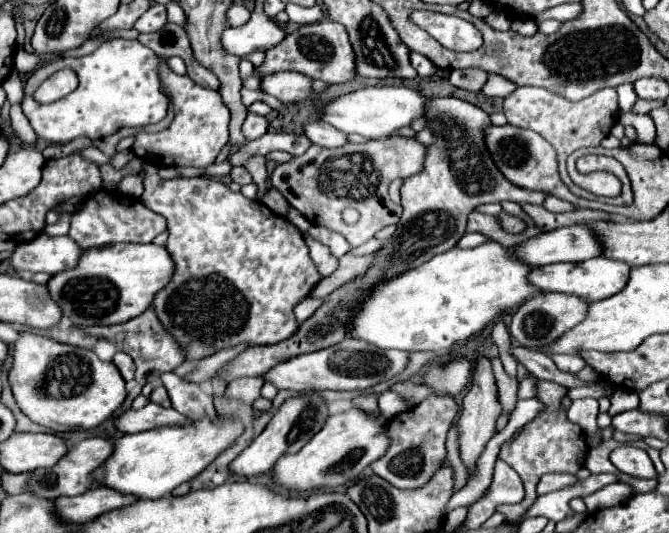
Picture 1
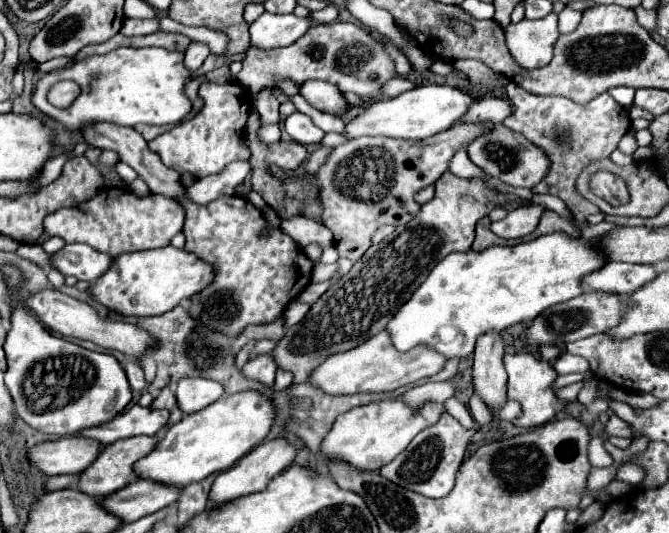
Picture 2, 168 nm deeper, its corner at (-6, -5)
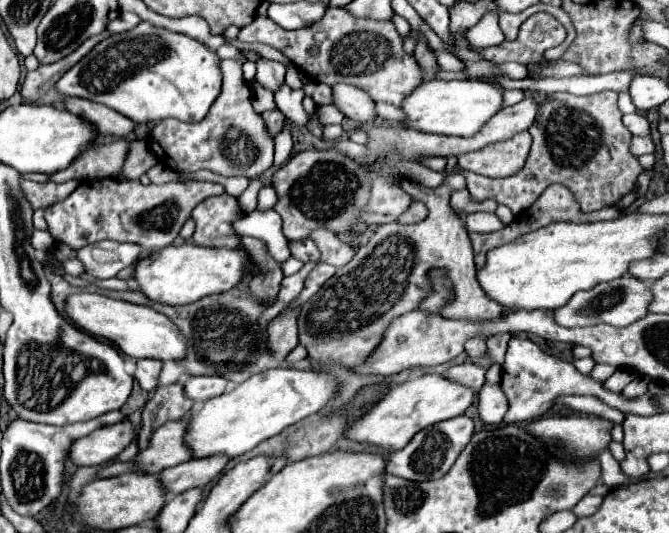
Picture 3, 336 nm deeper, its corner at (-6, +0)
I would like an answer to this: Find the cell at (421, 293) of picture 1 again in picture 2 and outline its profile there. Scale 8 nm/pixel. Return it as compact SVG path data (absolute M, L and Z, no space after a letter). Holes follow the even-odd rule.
M549 233L527 243L513 247L489 247L487 251L475 253L451 253L429 273L423 285L411 295L411 299L399 309L399 313L389 321L387 331L393 345L399 351L409 351L423 343L443 353L445 357L469 357L473 353L475 341L485 331L502 331L516 323L531 323L539 313L557 303L569 301L583 293L583 277L605 267L607 255L601 249L601 237L595 239L573 239L567 233Z

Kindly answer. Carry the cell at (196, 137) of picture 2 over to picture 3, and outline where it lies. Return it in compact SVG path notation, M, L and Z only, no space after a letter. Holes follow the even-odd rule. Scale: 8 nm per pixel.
M221 60L219 70L223 74L223 84L219 98L213 102L209 114L201 122L181 122L181 120L161 120L151 130L147 142L151 150L155 152L157 160L171 170L211 170L221 176L245 176L255 178L263 174L273 164L273 140L267 136L261 116L251 106L251 84L245 82L241 72L241 62L237 60ZM231 128L237 128L237 154L231 152L231 146L235 140L227 140L227 132ZM241 150L253 150L253 154L245 156Z

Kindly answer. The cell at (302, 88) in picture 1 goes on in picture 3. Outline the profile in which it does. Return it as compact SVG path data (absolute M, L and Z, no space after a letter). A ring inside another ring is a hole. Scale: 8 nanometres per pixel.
M335 84L333 88L333 106L341 110L347 118L355 122L367 122L375 118L373 100L359 88L347 84Z

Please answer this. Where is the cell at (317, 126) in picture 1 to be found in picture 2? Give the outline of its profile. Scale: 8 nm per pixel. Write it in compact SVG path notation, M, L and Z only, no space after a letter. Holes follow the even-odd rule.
M299 111L285 117L285 131L291 135L293 141L297 141L301 145L319 143L323 139L323 135L325 135L319 127L313 125L313 121L307 115L303 115Z

